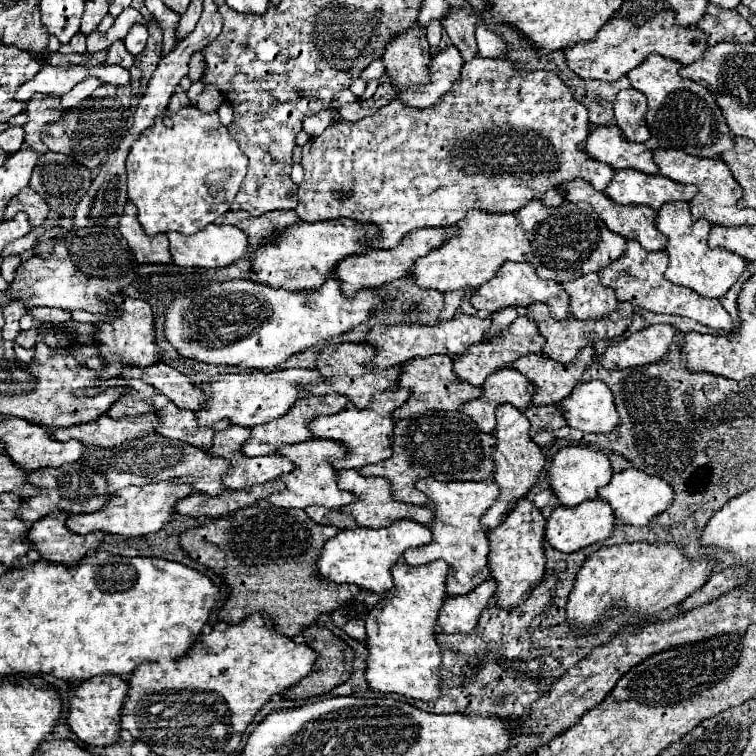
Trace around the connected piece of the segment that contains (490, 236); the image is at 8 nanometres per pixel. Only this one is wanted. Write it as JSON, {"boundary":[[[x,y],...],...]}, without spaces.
{"boundary":[[[532,200],[524,208],[512,214],[490,214],[490,212],[480,212],[480,210],[470,210],[464,220],[458,222],[458,230],[452,238],[448,238],[442,246],[432,250],[430,254],[418,258],[418,264],[414,264],[412,278],[420,288],[426,290],[438,290],[438,292],[450,292],[458,288],[468,288],[468,286],[482,286],[488,282],[498,268],[504,262],[530,262],[534,264],[534,270],[538,276],[554,282],[568,282],[572,278],[598,272],[600,268],[612,264],[624,254],[626,248],[626,238],[610,232],[606,224],[596,216],[596,212],[590,208],[590,204],[562,204],[558,210],[546,208],[540,200]]]}

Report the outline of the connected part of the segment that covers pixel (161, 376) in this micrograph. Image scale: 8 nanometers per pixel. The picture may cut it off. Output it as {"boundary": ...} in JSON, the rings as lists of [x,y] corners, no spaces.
{"boundary":[[[158,362],[146,368],[140,366],[126,366],[122,368],[122,378],[140,378],[146,384],[154,386],[160,394],[164,394],[168,400],[172,400],[178,408],[186,410],[198,410],[202,406],[202,400],[206,400],[204,392],[198,390],[188,376],[180,374],[176,368]]]}

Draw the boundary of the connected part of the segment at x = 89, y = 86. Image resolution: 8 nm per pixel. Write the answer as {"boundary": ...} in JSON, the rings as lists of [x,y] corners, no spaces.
{"boundary":[[[86,76],[86,80],[82,80],[82,82],[78,82],[70,92],[66,92],[64,96],[62,96],[62,106],[64,108],[76,108],[84,98],[88,98],[98,86],[102,86],[104,82],[102,80],[98,80],[98,78],[94,78],[94,76]]]}

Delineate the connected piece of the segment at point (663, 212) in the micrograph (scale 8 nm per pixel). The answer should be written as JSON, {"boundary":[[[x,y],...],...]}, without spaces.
{"boundary":[[[666,202],[656,216],[656,228],[668,238],[666,252],[670,256],[670,264],[666,268],[666,278],[674,284],[696,290],[708,298],[722,298],[730,286],[738,280],[738,276],[746,270],[746,260],[726,248],[710,248],[708,232],[710,222],[700,218],[694,220],[690,214],[690,206],[686,202]]]}

